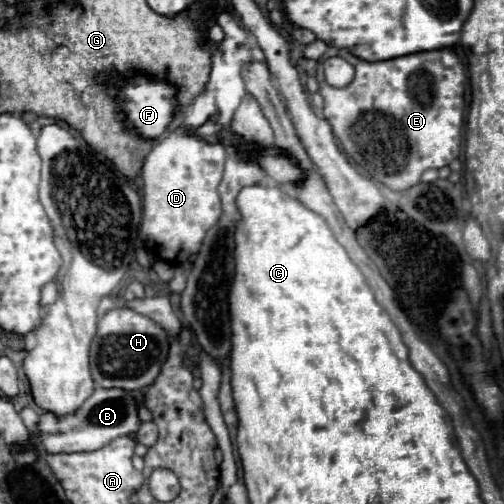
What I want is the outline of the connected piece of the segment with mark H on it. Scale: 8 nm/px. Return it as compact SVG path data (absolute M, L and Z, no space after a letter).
M127 307L111 309L99 319L97 333L91 343L89 351L91 377L95 385L103 389L125 389L125 391L143 389L151 385L159 375L161 365L167 359L167 351L169 351L169 335L155 321Z

